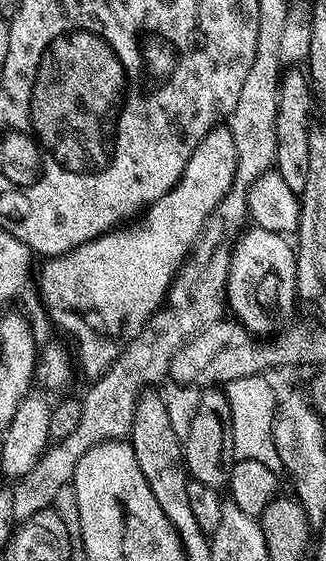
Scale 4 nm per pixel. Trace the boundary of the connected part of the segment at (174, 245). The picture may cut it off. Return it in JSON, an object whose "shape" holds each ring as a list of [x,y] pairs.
{"shape":[[[219,127],[213,129],[208,135],[204,135],[204,139],[196,147],[196,151],[192,151],[192,159],[188,159],[188,167],[184,171],[184,175],[176,183],[176,187],[172,191],[168,191],[168,195],[164,195],[160,199],[156,199],[156,203],[152,203],[145,213],[141,214],[137,219],[123,224],[121,227],[112,229],[108,233],[101,233],[96,239],[92,239],[88,243],[84,243],[80,247],[76,247],[70,253],[61,253],[59,257],[51,257],[43,260],[42,270],[37,270],[36,281],[38,277],[38,289],[42,292],[42,301],[46,304],[46,309],[50,312],[50,317],[67,333],[68,336],[74,337],[74,345],[78,348],[78,357],[76,353],[76,365],[82,373],[89,379],[99,379],[107,373],[117,360],[119,353],[122,352],[122,346],[130,342],[131,337],[135,337],[150,320],[153,319],[155,313],[166,303],[167,297],[170,295],[171,288],[176,278],[181,274],[193,248],[198,244],[198,238],[202,236],[212,215],[217,214],[218,204],[224,199],[224,195],[228,195],[228,191],[232,187],[232,179],[236,175],[236,142],[232,139],[232,131],[228,127]]]}

